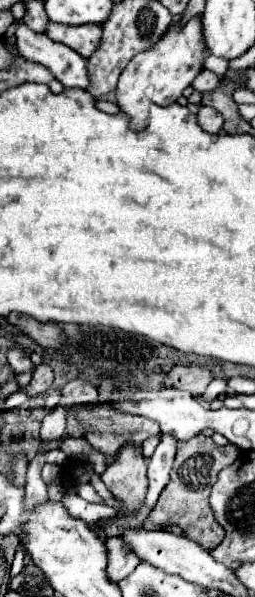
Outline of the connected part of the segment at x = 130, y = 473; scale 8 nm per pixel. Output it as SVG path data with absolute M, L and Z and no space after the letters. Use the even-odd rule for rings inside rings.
M126 447L118 453L116 461L102 475L108 491L120 503L120 515L132 515L144 503L146 495L146 459L140 449Z

